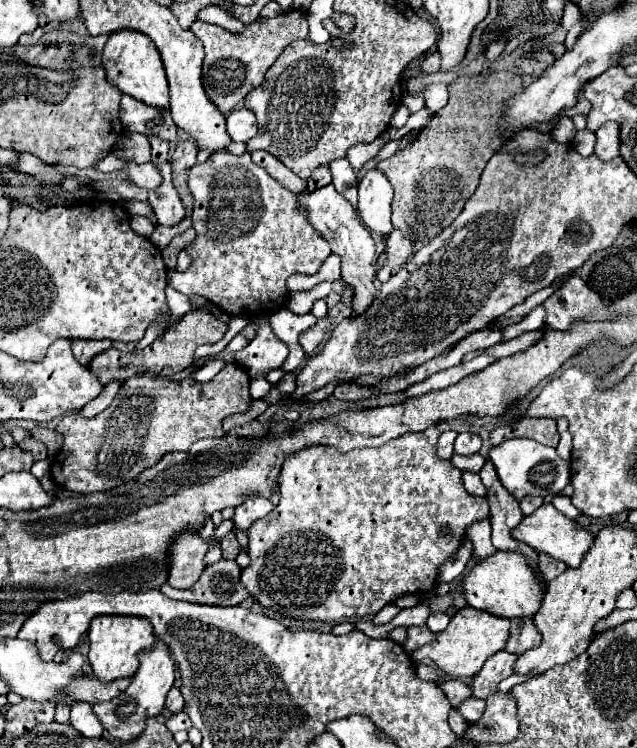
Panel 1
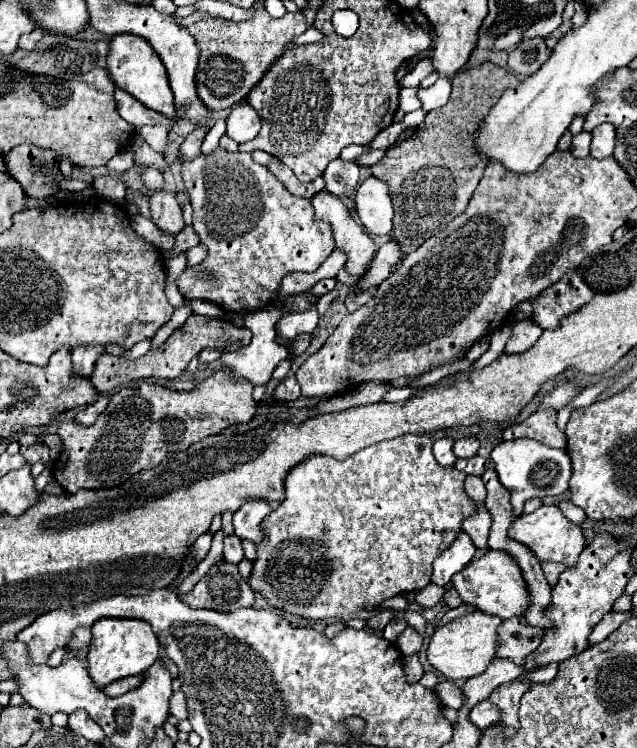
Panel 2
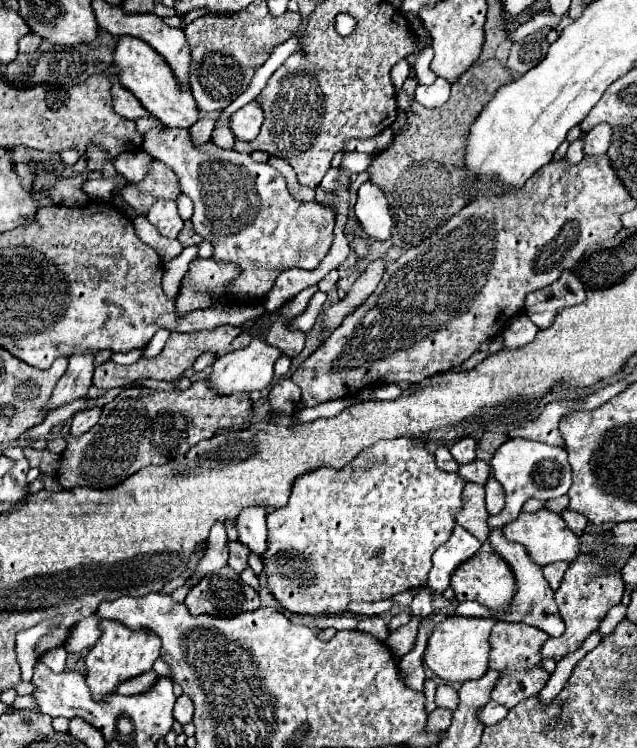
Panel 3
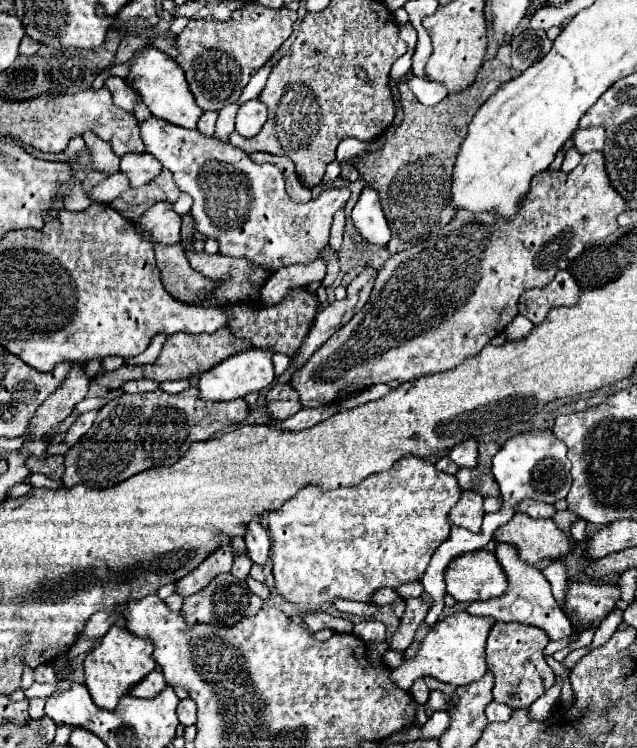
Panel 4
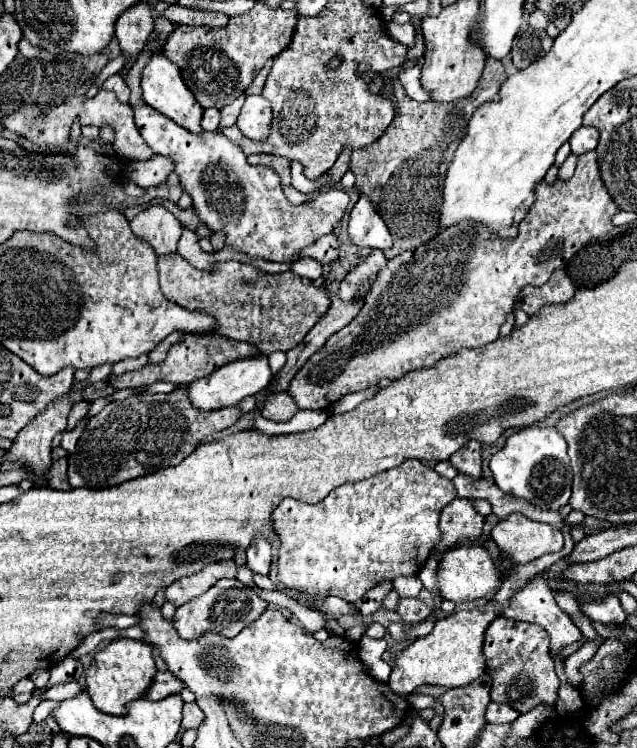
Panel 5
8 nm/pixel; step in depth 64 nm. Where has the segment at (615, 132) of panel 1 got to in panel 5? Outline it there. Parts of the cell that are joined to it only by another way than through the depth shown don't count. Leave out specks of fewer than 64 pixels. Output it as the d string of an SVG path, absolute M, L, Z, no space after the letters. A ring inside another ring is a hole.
M580 126L570 138L570 152L576 156L596 150L596 146L598 146L598 130L596 128Z

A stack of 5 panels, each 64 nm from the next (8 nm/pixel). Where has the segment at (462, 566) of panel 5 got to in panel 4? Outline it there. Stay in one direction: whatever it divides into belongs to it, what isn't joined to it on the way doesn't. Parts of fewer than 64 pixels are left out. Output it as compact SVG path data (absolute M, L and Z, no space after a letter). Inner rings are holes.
M474 550L454 558L444 572L444 580L446 594L456 602L498 598L508 588L496 556L488 550Z

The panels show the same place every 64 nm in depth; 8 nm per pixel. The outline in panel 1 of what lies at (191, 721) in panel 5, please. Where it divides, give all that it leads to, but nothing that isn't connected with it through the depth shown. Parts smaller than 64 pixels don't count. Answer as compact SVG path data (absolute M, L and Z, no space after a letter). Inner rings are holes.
M172 688L172 690L168 692L166 708L168 708L172 714L178 714L178 712L184 710L184 698L182 698L182 694L180 694L178 688Z

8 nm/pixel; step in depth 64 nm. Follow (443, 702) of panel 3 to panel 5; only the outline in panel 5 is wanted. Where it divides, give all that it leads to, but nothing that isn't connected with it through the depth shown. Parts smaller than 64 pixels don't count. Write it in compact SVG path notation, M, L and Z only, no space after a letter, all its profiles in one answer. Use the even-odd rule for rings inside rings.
M408 694L408 702L412 704L414 710L422 710L422 708L432 708L438 700L432 696L422 696L422 694Z

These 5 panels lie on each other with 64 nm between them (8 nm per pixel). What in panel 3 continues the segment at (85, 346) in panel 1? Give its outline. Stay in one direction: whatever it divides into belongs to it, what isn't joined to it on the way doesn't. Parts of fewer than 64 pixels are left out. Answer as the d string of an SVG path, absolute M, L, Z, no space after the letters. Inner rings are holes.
M92 354L72 356L66 374L58 380L48 404L44 406L44 414L86 396L88 388L92 386L92 372L94 372L94 356Z

